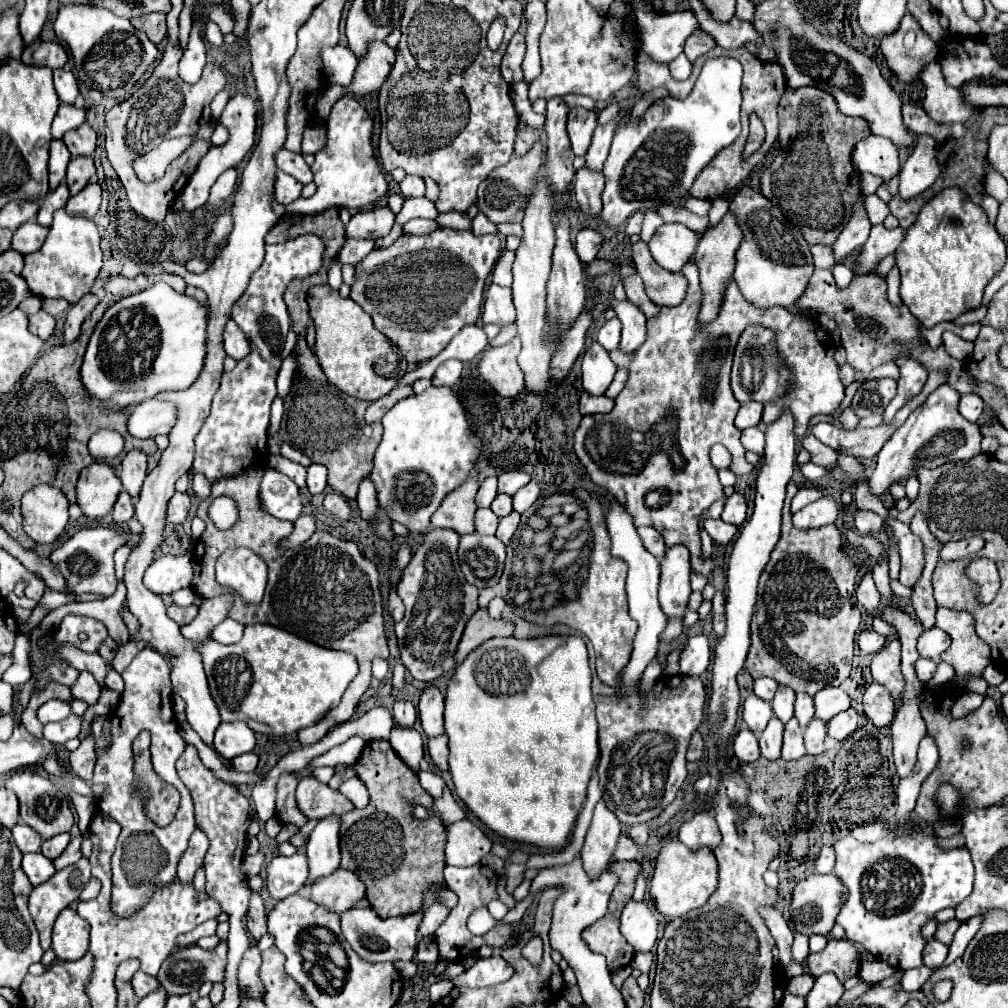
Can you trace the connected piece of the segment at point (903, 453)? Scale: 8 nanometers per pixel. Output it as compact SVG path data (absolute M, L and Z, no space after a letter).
M940 385L924 405L920 405L908 419L906 423L896 429L896 433L888 439L888 443L880 449L876 455L876 469L870 479L870 491L872 495L880 497L888 487L896 481L904 481L910 473L914 473L918 467L926 469L936 469L944 463L952 461L968 461L976 453L982 453L980 449L980 427L976 423L964 421L958 413L958 399L960 395L948 387Z

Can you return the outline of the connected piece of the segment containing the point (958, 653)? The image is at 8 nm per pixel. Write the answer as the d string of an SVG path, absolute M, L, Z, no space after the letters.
M938 607L936 627L946 631L952 639L948 651L942 653L944 663L950 663L958 677L972 673L972 663L974 675L982 675L982 669L991 663L991 650L974 633L974 615L968 611L952 611Z

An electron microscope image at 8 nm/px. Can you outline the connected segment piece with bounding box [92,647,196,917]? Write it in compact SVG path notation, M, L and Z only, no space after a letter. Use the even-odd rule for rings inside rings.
M144 647L128 665L128 669L122 673L124 679L124 693L120 697L120 705L110 713L112 723L112 745L108 751L98 753L94 779L96 783L106 783L106 791L102 793L102 799L98 807L106 811L114 821L122 825L122 833L116 845L116 851L112 855L112 909L120 915L132 915L148 897L152 897L152 889L158 889L160 885L168 885L176 877L178 861L188 845L188 837L192 835L192 829L196 827L194 821L194 805L192 797L188 793L188 787L180 781L176 773L176 761L186 749L184 739L178 733L178 725L174 721L172 711L172 683L170 683L170 663L166 657L156 653L152 647ZM140 731L150 731L152 743L152 765L160 779L166 783L172 783L180 795L180 809L174 817L174 821L168 827L156 827L142 809L142 799L132 795L132 781L134 781L134 755L132 755L132 741L138 737Z

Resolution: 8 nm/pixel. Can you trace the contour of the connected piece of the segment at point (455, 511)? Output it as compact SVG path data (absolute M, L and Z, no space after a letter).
M466 479L460 487L450 491L438 511L432 515L432 527L454 529L456 533L474 533L474 513L476 503L474 495L478 491L478 483L474 479Z

